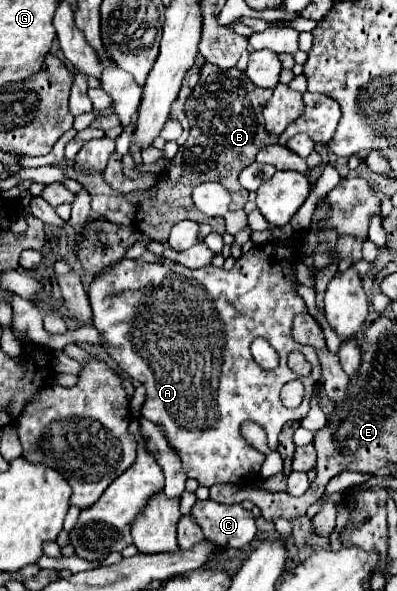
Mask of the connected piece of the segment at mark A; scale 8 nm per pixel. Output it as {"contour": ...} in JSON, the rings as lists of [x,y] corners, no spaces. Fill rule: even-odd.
{"contour":[[[288,239],[284,243],[264,243],[262,249],[260,247],[252,247],[248,253],[244,253],[236,265],[226,271],[224,267],[212,267],[212,265],[206,265],[206,267],[200,267],[200,269],[188,269],[184,265],[178,265],[178,263],[168,263],[168,265],[160,265],[160,263],[140,263],[140,261],[134,261],[134,259],[120,259],[120,263],[112,263],[112,267],[108,267],[108,271],[102,271],[100,275],[96,275],[88,287],[88,299],[90,299],[90,305],[92,305],[92,311],[94,311],[94,327],[100,331],[102,339],[104,339],[104,347],[106,351],[114,357],[114,361],[118,363],[118,367],[134,381],[140,381],[144,387],[146,387],[146,401],[142,405],[142,415],[146,419],[150,419],[152,423],[162,423],[166,427],[166,437],[170,441],[170,445],[180,453],[182,457],[182,469],[188,477],[196,479],[200,485],[204,487],[212,487],[216,483],[232,483],[232,485],[248,485],[252,483],[258,475],[260,475],[260,467],[266,459],[264,453],[260,453],[258,449],[254,449],[244,437],[242,437],[242,423],[246,421],[254,421],[258,423],[264,431],[266,431],[266,437],[268,437],[268,447],[270,449],[276,449],[278,447],[278,435],[282,431],[282,427],[288,423],[288,421],[300,421],[306,417],[308,409],[310,409],[310,393],[312,393],[312,383],[318,381],[318,377],[322,375],[320,373],[320,361],[314,353],[314,347],[308,347],[308,345],[300,345],[294,341],[292,337],[292,321],[298,313],[306,313],[308,307],[304,303],[304,299],[298,295],[298,281],[296,281],[296,275],[294,275],[294,263],[296,263],[296,239]],[[256,337],[264,337],[280,355],[280,365],[274,369],[274,371],[266,371],[262,369],[254,357],[250,355],[250,343],[256,339]],[[292,351],[300,351],[306,361],[312,365],[312,373],[308,377],[300,377],[296,375],[294,371],[290,371],[290,367],[286,365],[286,359],[288,359],[288,353]],[[292,379],[300,379],[306,387],[306,395],[304,395],[304,401],[300,403],[300,407],[296,409],[286,409],[282,403],[280,403],[280,389],[286,381],[292,381]]]}

